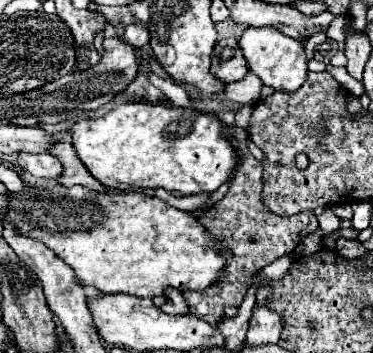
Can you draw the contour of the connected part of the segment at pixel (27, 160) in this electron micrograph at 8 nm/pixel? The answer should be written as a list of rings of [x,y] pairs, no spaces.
[[[19,154],[19,166],[35,178],[57,180],[63,174],[63,166],[51,154]]]

